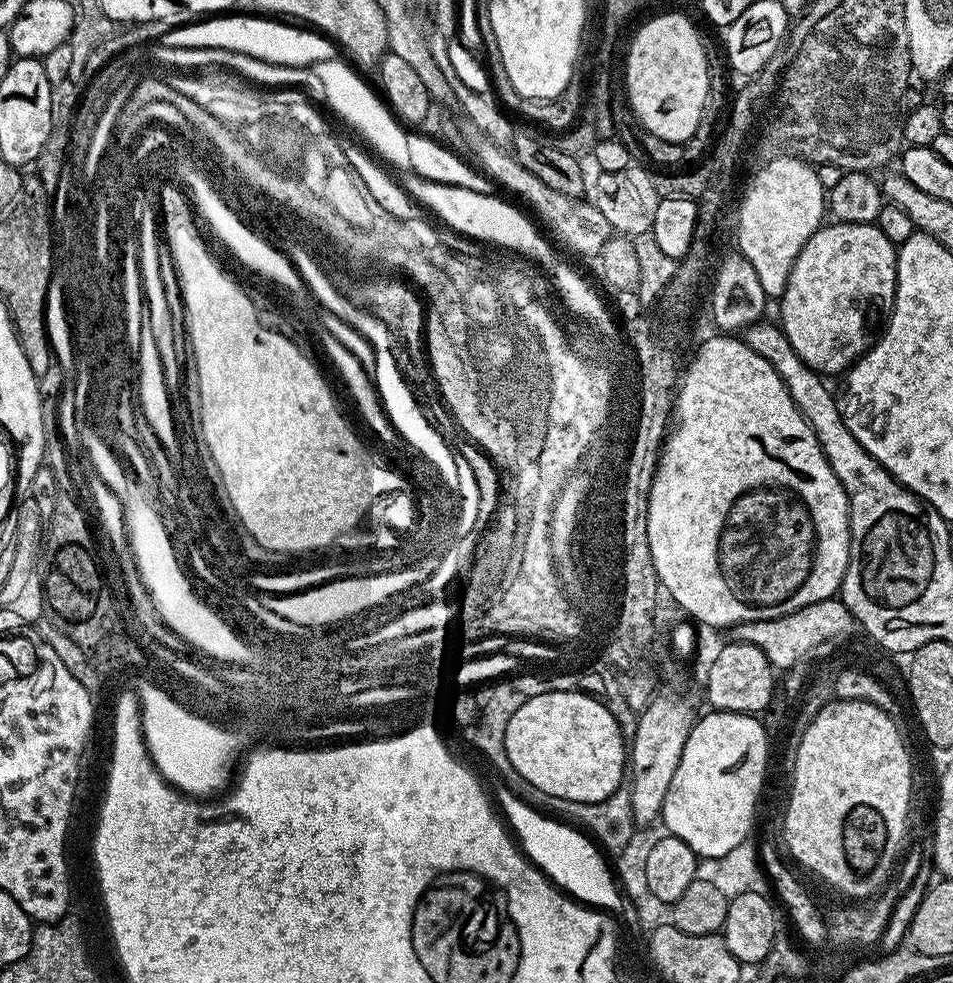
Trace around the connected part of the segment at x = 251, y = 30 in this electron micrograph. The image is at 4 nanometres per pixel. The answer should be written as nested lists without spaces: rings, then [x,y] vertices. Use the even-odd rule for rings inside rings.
[[[218,14],[207,17],[208,32],[200,32],[200,25],[196,20],[165,29],[166,32],[162,33],[158,40],[159,45],[163,48],[230,49],[234,52],[243,52],[260,61],[270,62],[278,68],[286,66],[305,69],[312,66],[308,56],[304,56],[304,52],[308,52],[304,44],[308,44],[311,29],[296,24],[290,26],[258,14],[232,15],[236,14]]]

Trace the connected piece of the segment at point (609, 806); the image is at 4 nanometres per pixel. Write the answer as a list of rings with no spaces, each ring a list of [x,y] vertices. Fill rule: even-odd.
[[[496,752],[496,760],[491,764],[491,767],[504,775],[501,776],[503,783],[507,784],[509,790],[512,791],[514,795],[520,797],[520,799],[530,807],[543,810],[545,813],[551,814],[556,818],[567,818],[569,821],[583,826],[604,848],[605,846],[608,847],[613,854],[621,853],[627,846],[627,843],[630,842],[631,835],[636,832],[638,825],[634,818],[634,810],[630,806],[630,794],[627,790],[618,791],[610,798],[606,798],[597,804],[583,804],[582,802],[556,804],[556,800],[540,800],[540,790],[538,790],[538,786],[530,786],[530,782],[526,782],[526,778],[522,778],[522,774],[518,774],[518,770],[514,770],[510,758],[504,760],[504,754],[505,752]]]

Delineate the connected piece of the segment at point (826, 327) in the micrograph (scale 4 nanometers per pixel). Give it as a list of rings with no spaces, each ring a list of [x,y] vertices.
[[[839,222],[825,223],[808,239],[806,246],[802,246],[802,250],[790,270],[786,290],[779,297],[781,302],[779,325],[783,328],[786,338],[790,338],[790,346],[794,346],[794,350],[798,350],[798,358],[802,358],[802,362],[806,362],[806,366],[810,366],[815,372],[821,373],[828,378],[838,375],[839,372],[841,375],[847,373],[848,369],[876,343],[877,335],[881,331],[888,313],[892,311],[892,303],[896,297],[897,251],[897,245],[892,244],[890,238],[886,238],[886,234],[882,234],[882,230],[878,230],[875,224],[841,224]]]

